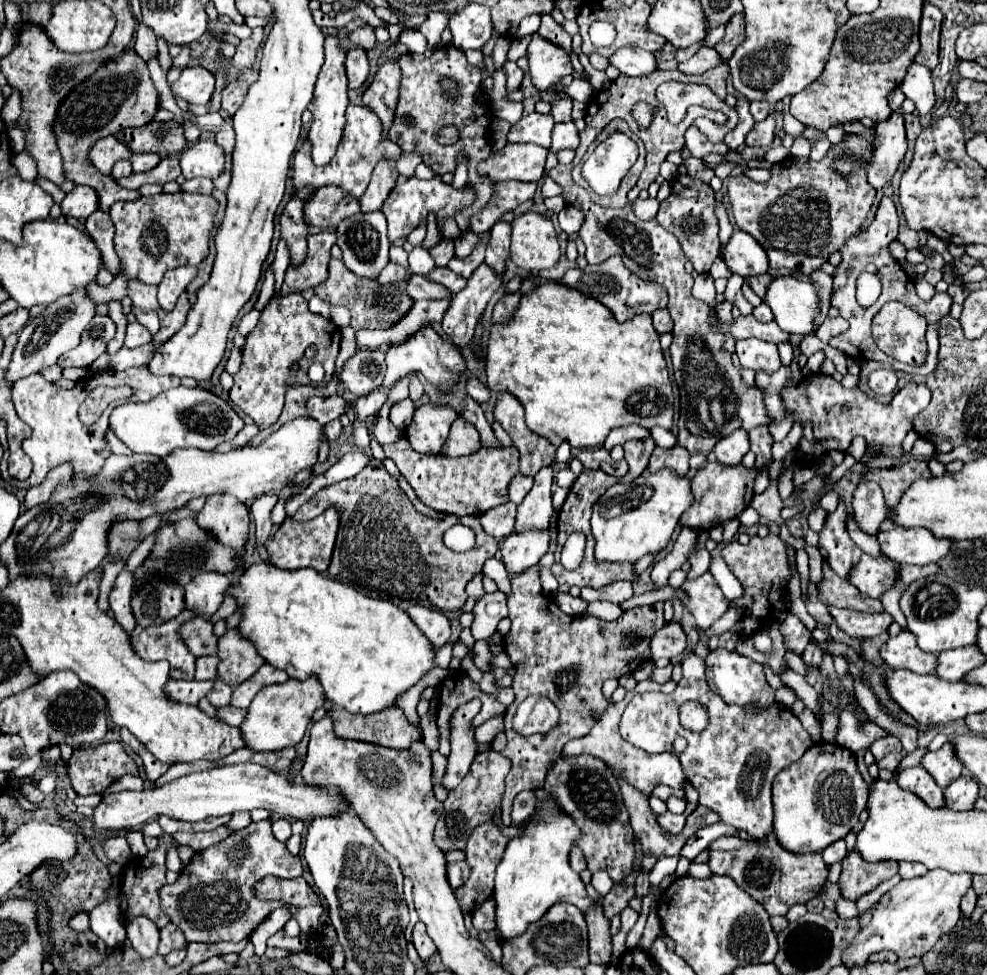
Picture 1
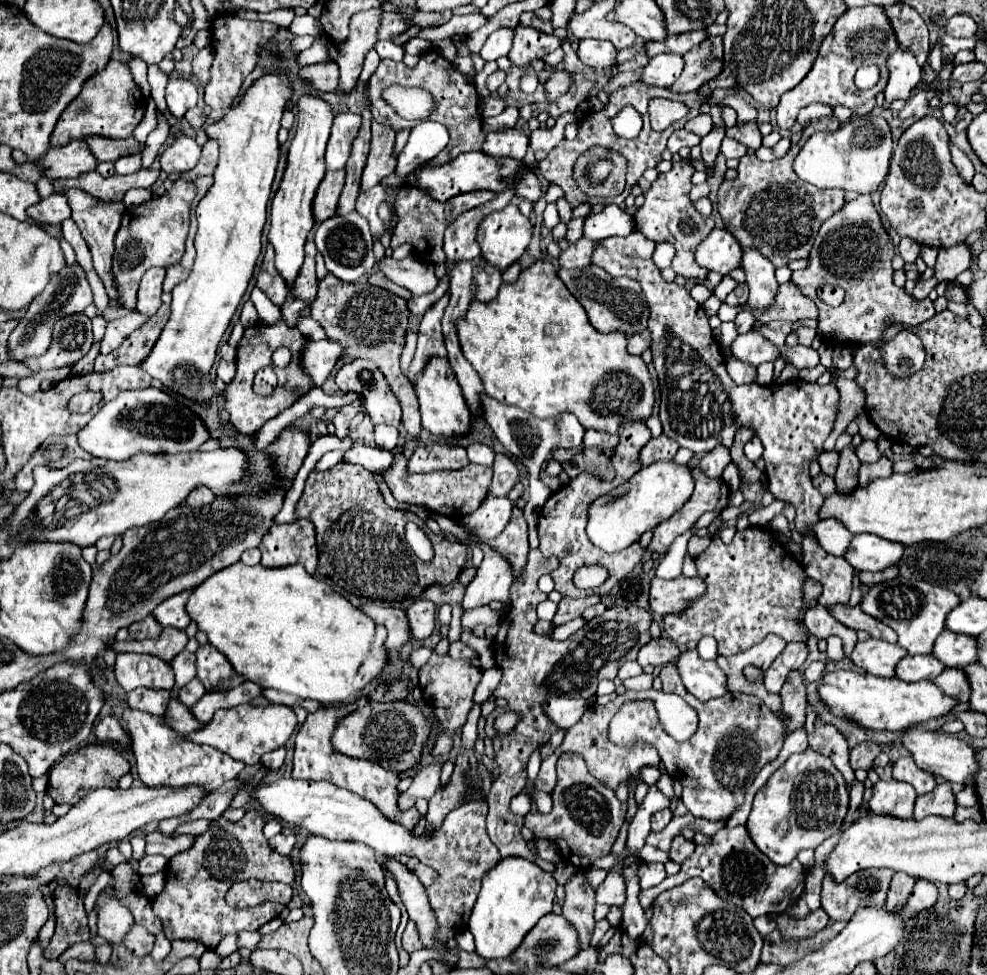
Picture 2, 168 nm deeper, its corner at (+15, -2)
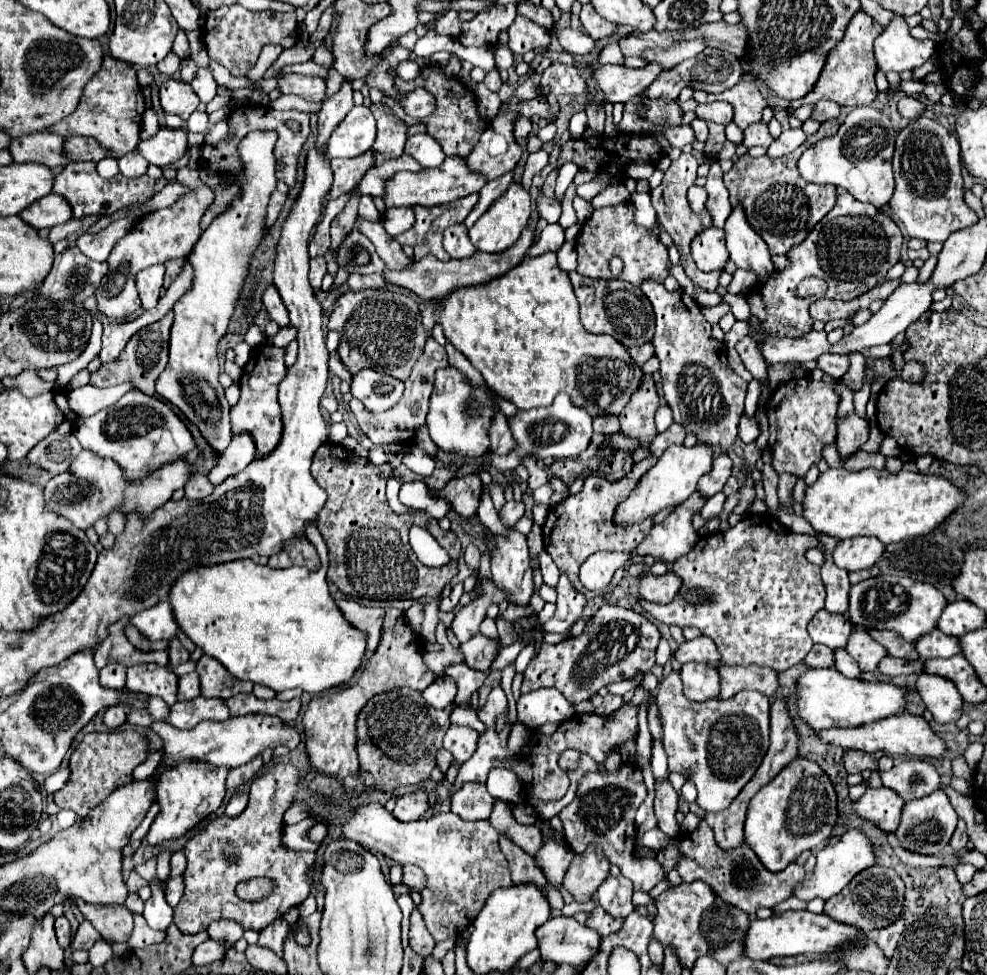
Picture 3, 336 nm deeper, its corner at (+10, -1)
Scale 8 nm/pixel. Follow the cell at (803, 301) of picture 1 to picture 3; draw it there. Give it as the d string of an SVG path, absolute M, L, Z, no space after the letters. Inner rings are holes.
M742 206L732 208L732 214L724 224L724 232L726 246L730 250L730 260L738 268L750 270L754 274L772 274L774 264L770 250L766 242L746 222Z

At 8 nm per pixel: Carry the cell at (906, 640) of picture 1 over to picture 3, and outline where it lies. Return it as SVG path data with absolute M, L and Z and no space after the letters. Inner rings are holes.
M856 628L852 632L846 650L858 662L862 672L878 672L878 662L888 656L886 650L882 650L882 644L874 642L874 638L862 628Z

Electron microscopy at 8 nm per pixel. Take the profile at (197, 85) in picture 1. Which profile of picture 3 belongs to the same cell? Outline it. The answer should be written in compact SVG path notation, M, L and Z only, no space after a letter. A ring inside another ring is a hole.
M164 80L160 86L160 102L164 112L176 114L180 118L188 118L196 106L200 104L196 92L192 90L190 84L186 82L178 82L178 80Z

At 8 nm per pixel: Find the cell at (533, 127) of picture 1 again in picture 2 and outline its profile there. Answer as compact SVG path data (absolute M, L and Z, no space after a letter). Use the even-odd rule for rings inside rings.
M503 129L487 133L481 151L489 157L523 159L527 153L527 135L521 129Z

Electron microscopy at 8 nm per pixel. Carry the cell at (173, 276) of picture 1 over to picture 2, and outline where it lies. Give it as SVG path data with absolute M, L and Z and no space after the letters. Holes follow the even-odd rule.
M153 267L147 269L141 283L139 283L139 303L137 303L137 311L143 315L155 315L157 309L161 307L161 283L165 279L165 269L161 267Z

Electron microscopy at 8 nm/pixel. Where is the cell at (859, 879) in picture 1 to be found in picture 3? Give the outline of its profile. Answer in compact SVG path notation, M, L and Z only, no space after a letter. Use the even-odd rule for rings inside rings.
M872 866L862 870L862 874L856 874L856 878L852 878L852 882L846 886L846 890L842 890L842 894L828 898L824 904L824 914L836 922L872 932L890 926L900 916L902 906L904 906L904 882L898 876L898 872L884 866Z

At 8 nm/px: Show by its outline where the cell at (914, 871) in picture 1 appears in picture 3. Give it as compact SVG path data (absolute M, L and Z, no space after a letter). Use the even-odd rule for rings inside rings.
M904 912L898 916L898 922L894 922L892 926L880 930L880 936L878 936L876 944L882 948L882 952L884 952L888 958L892 956L892 952L894 952L894 948L896 948L896 942L898 942L898 938L900 938L900 934L902 934L902 930L904 930Z

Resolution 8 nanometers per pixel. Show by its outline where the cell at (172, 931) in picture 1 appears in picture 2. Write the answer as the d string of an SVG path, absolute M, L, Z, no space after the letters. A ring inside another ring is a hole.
M135 923L135 925L129 929L129 933L123 937L123 945L125 945L133 955L137 955L137 957L149 955L151 949L153 949L153 943L155 943L155 937L149 935L149 933L145 931L145 927L141 927L141 925L137 925L137 923Z

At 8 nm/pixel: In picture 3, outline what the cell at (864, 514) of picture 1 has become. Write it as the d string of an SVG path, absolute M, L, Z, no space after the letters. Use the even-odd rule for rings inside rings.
M856 414L840 418L838 420L838 438L836 438L836 446L838 446L838 454L842 460L850 458L852 452L858 452L866 442L868 442L868 422L866 418L860 418Z

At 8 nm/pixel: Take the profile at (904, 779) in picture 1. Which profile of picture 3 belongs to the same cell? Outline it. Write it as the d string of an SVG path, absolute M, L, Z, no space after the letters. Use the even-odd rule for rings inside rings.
M880 786L868 788L868 792L854 804L858 816L868 818L884 832L894 832L902 818L902 806L906 802L894 794L894 790Z

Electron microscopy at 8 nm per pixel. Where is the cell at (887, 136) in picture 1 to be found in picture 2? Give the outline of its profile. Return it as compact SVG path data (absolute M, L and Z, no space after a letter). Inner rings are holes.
M881 115L857 117L843 123L833 133L813 133L795 157L793 169L799 179L819 189L843 189L853 193L873 193L889 171L893 141L887 121Z

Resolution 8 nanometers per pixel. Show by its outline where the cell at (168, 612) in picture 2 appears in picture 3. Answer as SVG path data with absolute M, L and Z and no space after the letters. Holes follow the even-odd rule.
M160 602L154 608L136 614L134 626L150 640L170 640L178 634L178 622L174 622L170 602Z

